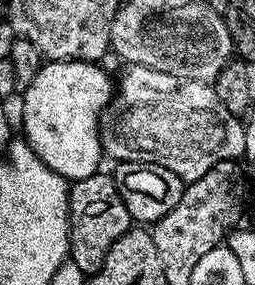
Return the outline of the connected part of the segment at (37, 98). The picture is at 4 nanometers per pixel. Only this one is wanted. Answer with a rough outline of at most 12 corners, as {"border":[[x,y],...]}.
{"border":[[46,61],[21,102],[23,138],[70,183],[102,169],[115,82]]}

